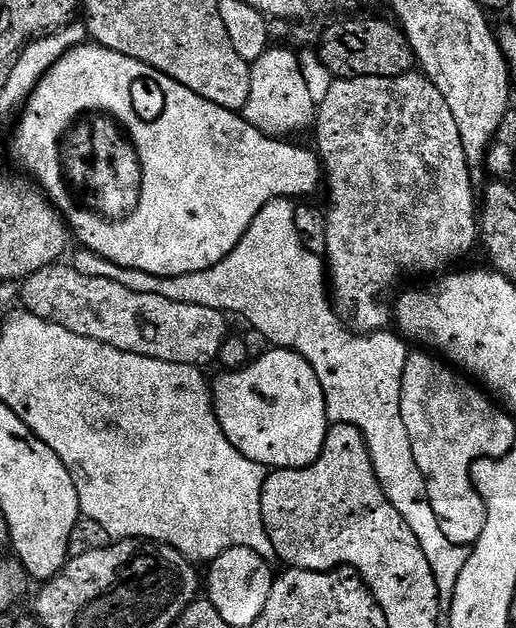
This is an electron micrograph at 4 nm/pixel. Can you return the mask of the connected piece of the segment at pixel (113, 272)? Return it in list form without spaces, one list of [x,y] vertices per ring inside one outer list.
[[[273,198],[271,202],[264,204],[264,208],[260,208],[258,215],[250,221],[248,232],[244,232],[240,244],[236,244],[236,248],[232,248],[232,252],[224,256],[220,264],[195,274],[185,274],[179,278],[157,278],[148,272],[119,270],[99,254],[94,254],[85,248],[78,248],[72,258],[72,264],[84,276],[111,278],[132,288],[132,292],[148,292],[164,296],[168,300],[200,304],[213,310],[229,312],[231,315],[239,314],[240,317],[250,321],[249,325],[253,329],[264,332],[264,336],[268,336],[268,340],[275,347],[295,350],[297,354],[302,354],[304,360],[312,364],[320,384],[332,388],[332,406],[333,409],[334,406],[338,409],[337,421],[356,427],[364,436],[372,468],[376,472],[384,496],[388,496],[392,508],[396,508],[396,512],[404,516],[404,524],[412,528],[412,536],[420,540],[420,548],[424,548],[424,556],[428,556],[428,564],[432,564],[432,576],[436,576],[441,609],[448,612],[452,608],[456,580],[460,572],[464,572],[464,564],[468,560],[471,547],[452,544],[452,540],[448,540],[448,536],[440,532],[436,512],[432,512],[432,504],[428,500],[426,478],[416,464],[416,456],[412,456],[412,440],[408,440],[408,428],[404,428],[404,420],[400,416],[400,384],[408,353],[407,343],[394,332],[359,334],[339,318],[328,293],[328,270],[323,259],[317,254],[308,252],[304,244],[300,244],[300,236],[296,236],[294,207],[295,203],[289,198]]]

